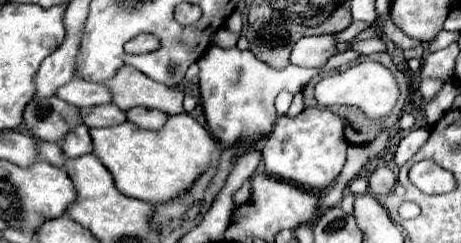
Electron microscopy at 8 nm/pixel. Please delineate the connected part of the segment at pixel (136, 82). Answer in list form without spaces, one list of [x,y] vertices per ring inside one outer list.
[[[123,67],[105,85],[113,93],[113,103],[123,111],[129,111],[131,107],[159,109],[169,115],[183,111],[181,89],[155,83],[153,79],[147,79],[147,75],[143,75],[141,71],[135,71],[133,67]]]

